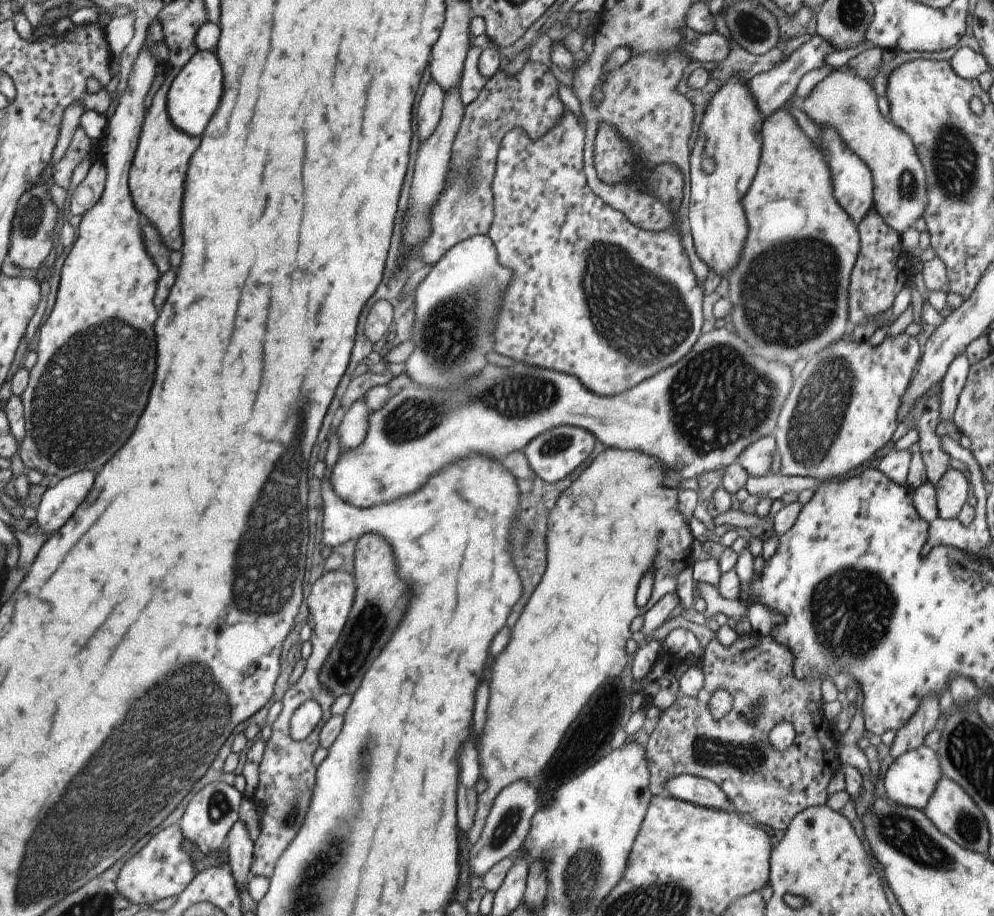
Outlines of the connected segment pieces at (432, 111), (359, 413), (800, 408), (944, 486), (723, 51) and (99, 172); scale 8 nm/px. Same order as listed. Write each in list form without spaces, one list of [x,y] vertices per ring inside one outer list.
[[[431,79],[423,88],[423,94],[419,98],[417,104],[417,134],[419,141],[424,141],[437,126],[437,121],[440,117],[440,110],[442,109],[442,100],[444,99],[444,90],[439,83]]]
[[[361,396],[349,410],[343,410],[338,414],[335,426],[339,432],[340,452],[359,446],[367,430],[368,412]]]
[[[905,333],[885,336],[877,346],[843,335],[839,340],[830,342],[819,354],[823,354],[823,358],[807,376],[805,386],[801,388],[799,380],[793,384],[772,430],[771,436],[779,452],[781,475],[825,480],[841,476],[873,458],[873,454],[893,438],[891,434],[897,425],[897,407],[911,379],[913,366],[920,357],[917,339]]]
[[[948,468],[934,484],[936,513],[942,519],[955,519],[967,499],[967,480],[957,469]]]
[[[713,32],[709,34],[699,35],[697,40],[687,43],[684,40],[682,50],[691,61],[697,62],[721,62],[727,55],[729,50],[729,41],[721,34]]]
[[[99,160],[91,163],[86,176],[77,184],[71,194],[69,211],[73,216],[80,217],[89,210],[101,196],[106,179],[104,164]]]

